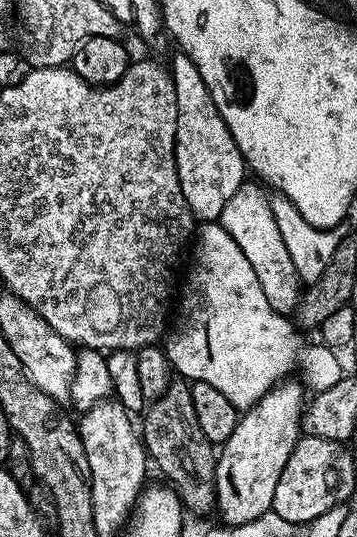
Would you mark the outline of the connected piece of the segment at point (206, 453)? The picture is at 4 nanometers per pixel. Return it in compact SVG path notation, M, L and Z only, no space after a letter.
M183 379L172 380L167 393L157 401L152 401L144 410L139 434L148 458L166 476L175 489L179 501L191 514L205 515L215 509L215 459L214 445L205 438L193 405L190 384Z

